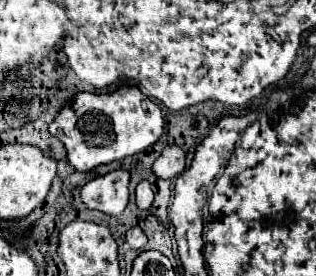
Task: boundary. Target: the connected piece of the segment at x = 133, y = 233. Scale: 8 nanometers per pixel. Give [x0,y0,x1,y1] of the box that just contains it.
[125,227,147,249]

